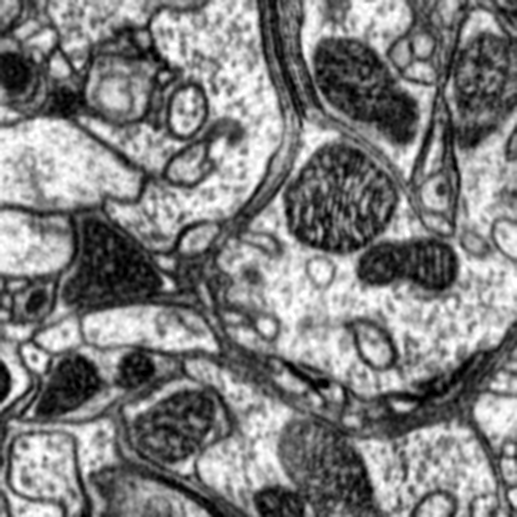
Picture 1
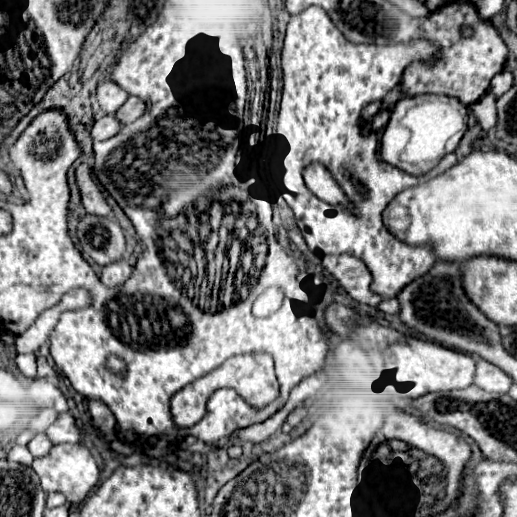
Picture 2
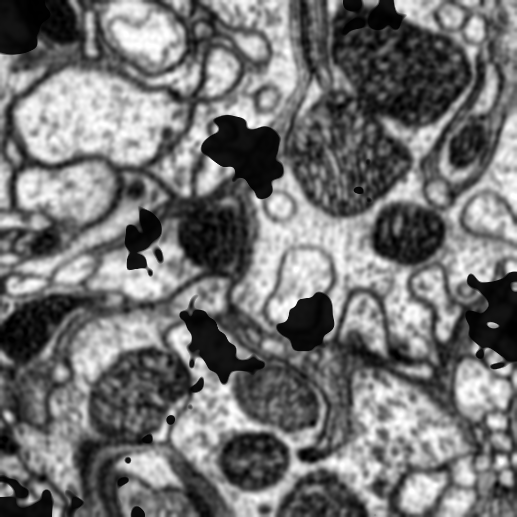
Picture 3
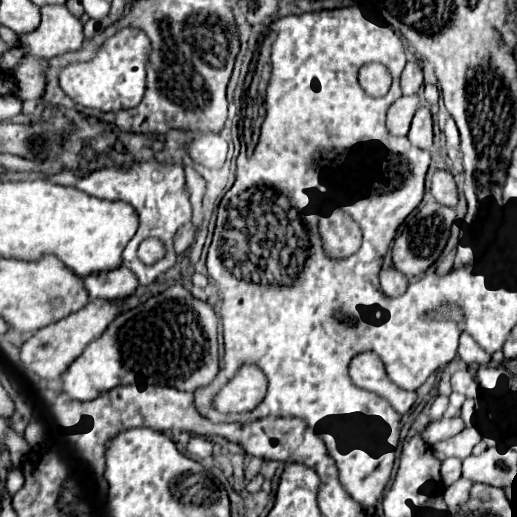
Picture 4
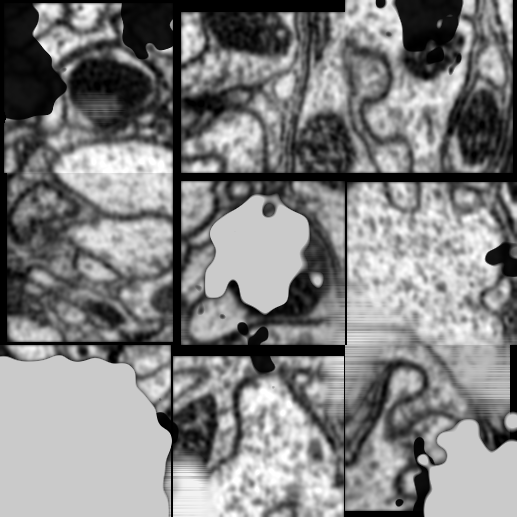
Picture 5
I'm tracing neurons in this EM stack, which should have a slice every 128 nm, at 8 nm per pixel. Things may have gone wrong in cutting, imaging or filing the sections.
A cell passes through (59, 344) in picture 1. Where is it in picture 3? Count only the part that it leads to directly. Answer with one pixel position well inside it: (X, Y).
(72, 273)

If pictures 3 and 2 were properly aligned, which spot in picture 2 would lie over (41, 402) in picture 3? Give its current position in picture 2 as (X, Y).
(508, 505)

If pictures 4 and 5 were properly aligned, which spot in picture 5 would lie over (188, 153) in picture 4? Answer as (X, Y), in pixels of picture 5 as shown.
(259, 89)

